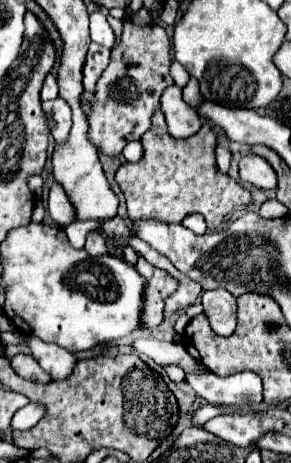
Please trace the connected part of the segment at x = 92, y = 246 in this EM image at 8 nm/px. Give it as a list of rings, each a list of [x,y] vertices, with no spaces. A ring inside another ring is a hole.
[[[89,232],[87,242],[85,242],[85,250],[91,252],[91,256],[101,256],[103,252],[109,252],[107,240],[99,232]]]

